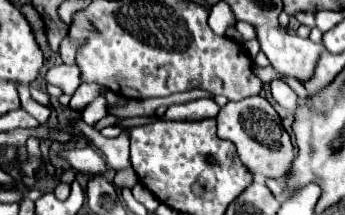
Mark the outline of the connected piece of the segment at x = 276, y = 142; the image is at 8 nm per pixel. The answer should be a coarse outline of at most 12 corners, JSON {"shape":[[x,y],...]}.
{"shape":[[264,96],[220,108],[230,140],[256,176],[286,176],[294,148]]}

